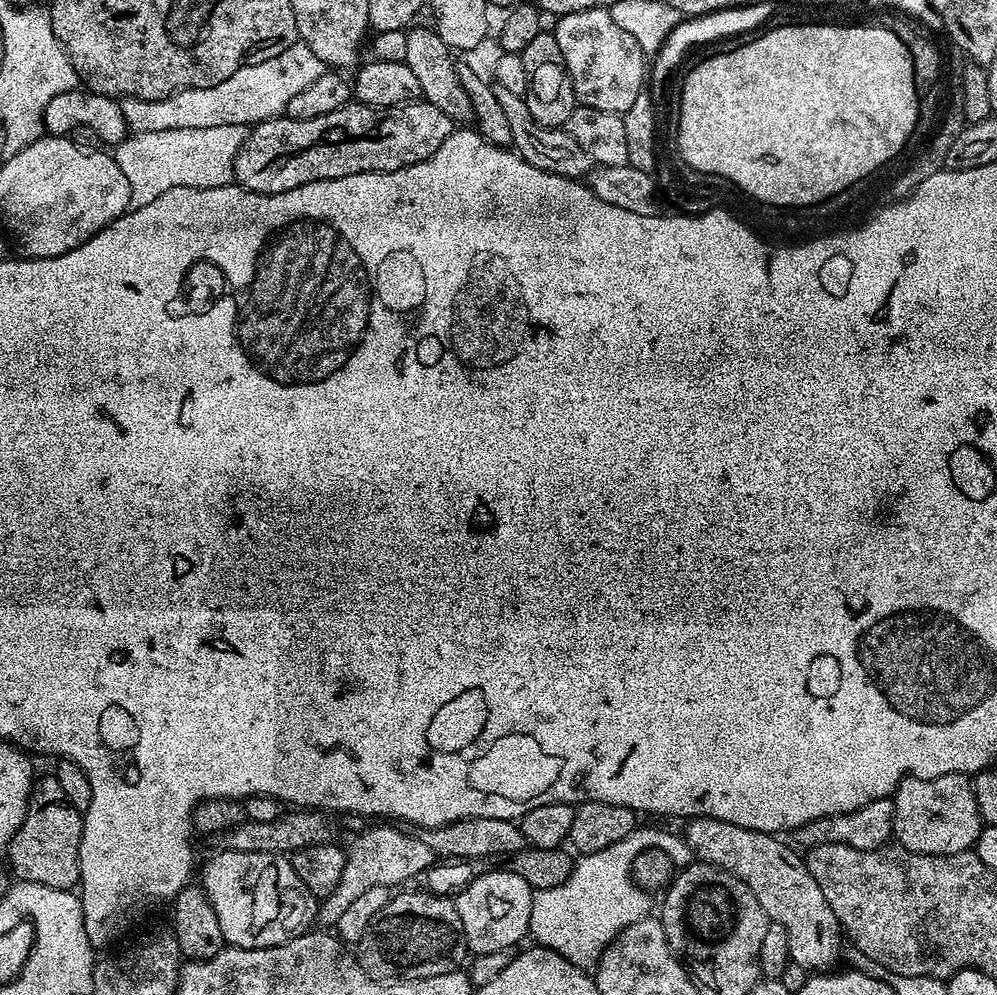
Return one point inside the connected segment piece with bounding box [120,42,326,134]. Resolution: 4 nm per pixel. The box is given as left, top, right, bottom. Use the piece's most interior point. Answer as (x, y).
(255, 92)

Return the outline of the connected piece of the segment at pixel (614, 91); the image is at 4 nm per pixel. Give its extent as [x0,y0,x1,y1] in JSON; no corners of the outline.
[554,8,650,113]

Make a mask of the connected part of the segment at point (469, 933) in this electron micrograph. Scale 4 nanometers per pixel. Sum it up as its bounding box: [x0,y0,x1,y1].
[454,870,533,956]

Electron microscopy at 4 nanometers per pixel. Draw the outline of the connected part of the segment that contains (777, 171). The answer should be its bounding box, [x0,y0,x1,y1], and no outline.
[676,22,922,200]

